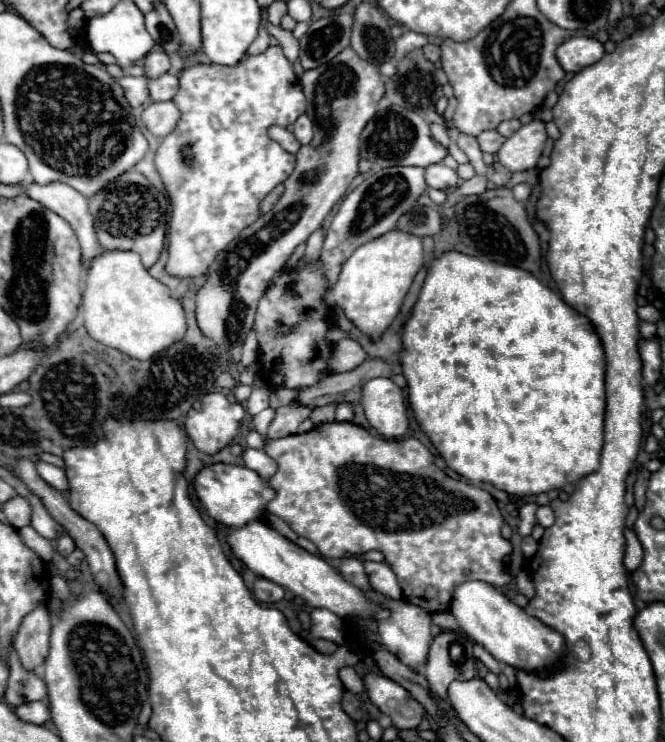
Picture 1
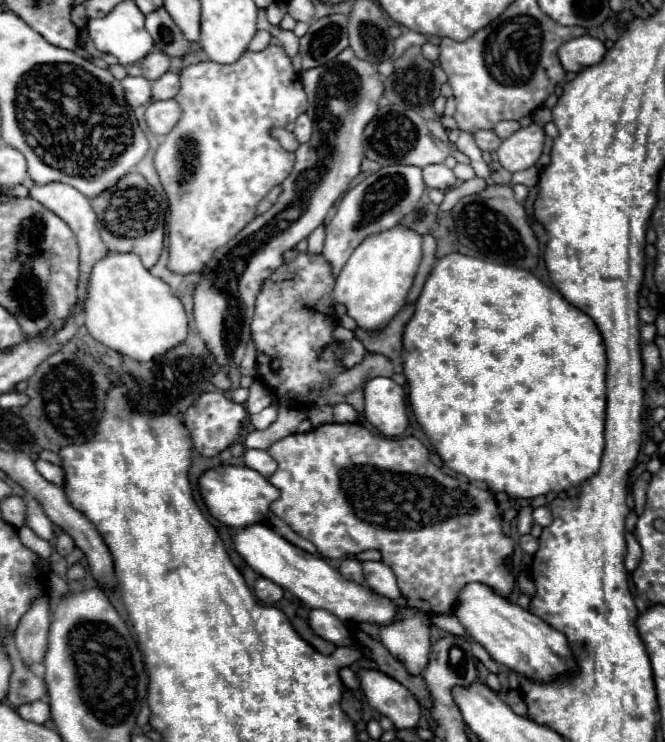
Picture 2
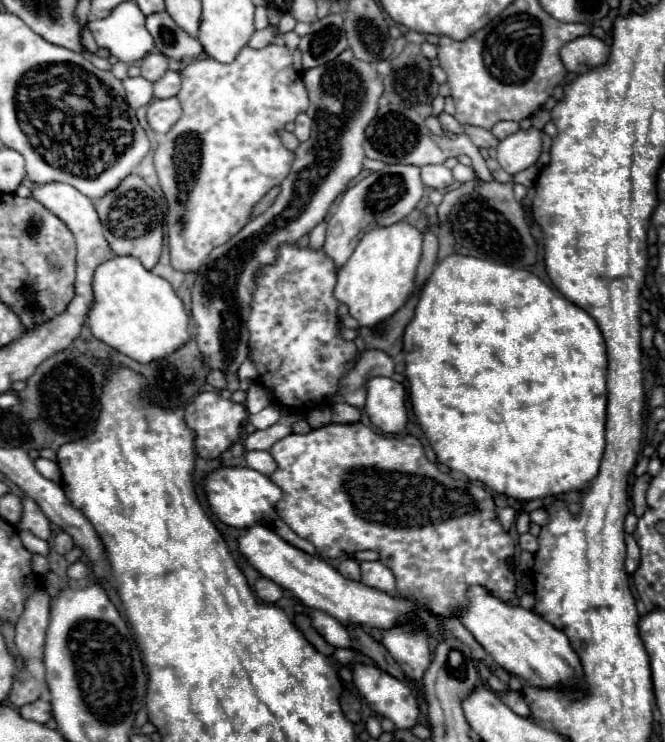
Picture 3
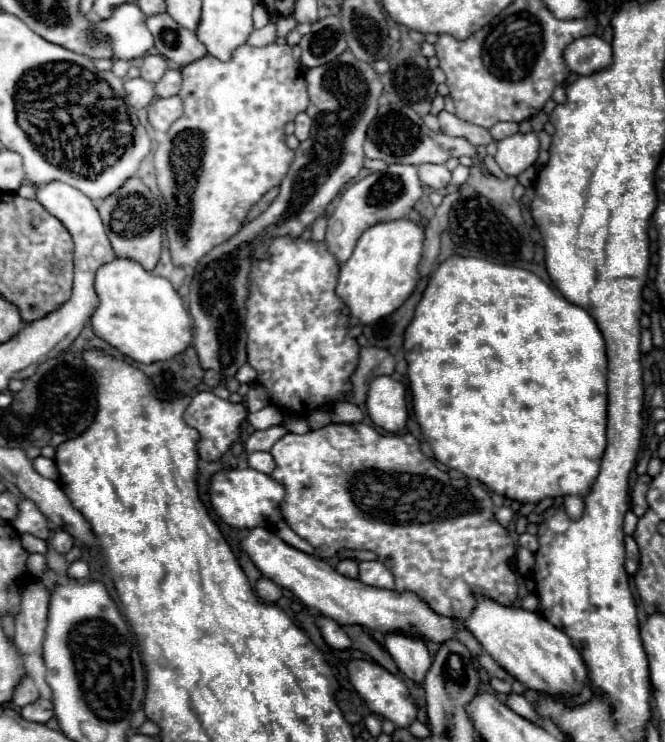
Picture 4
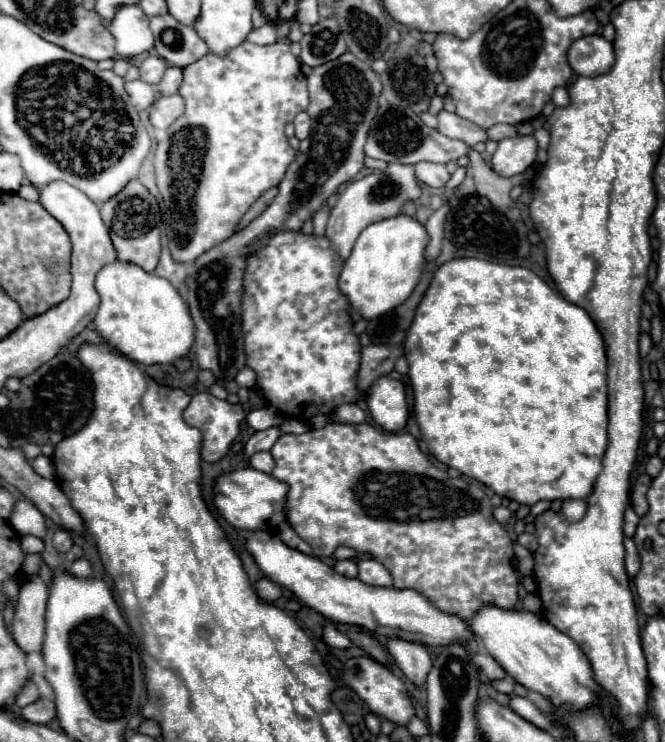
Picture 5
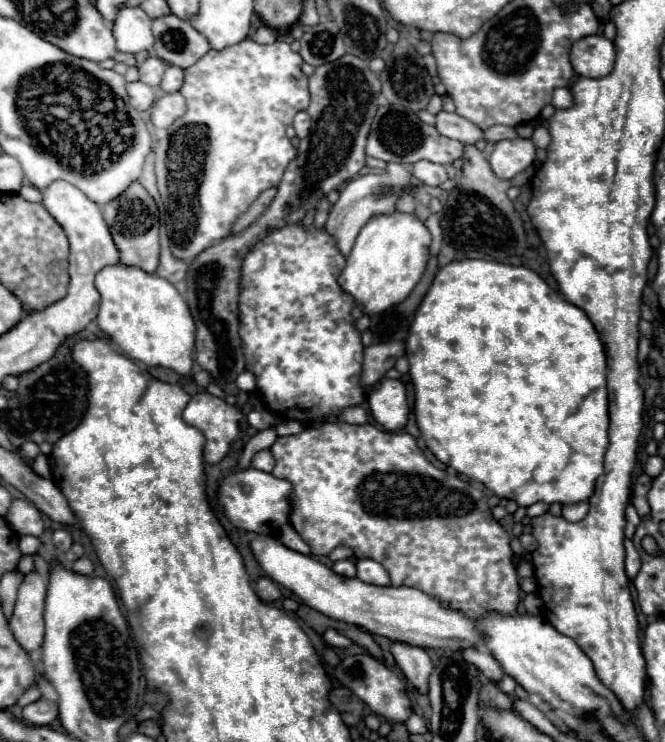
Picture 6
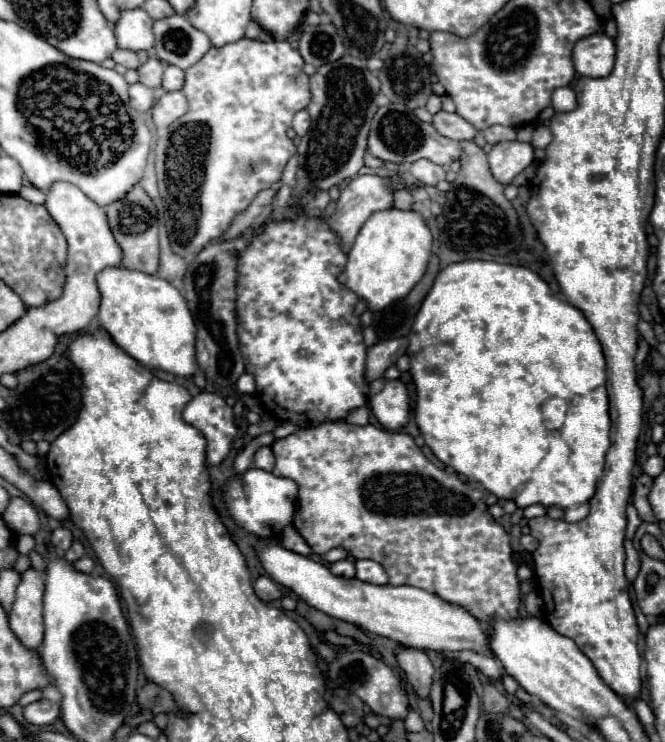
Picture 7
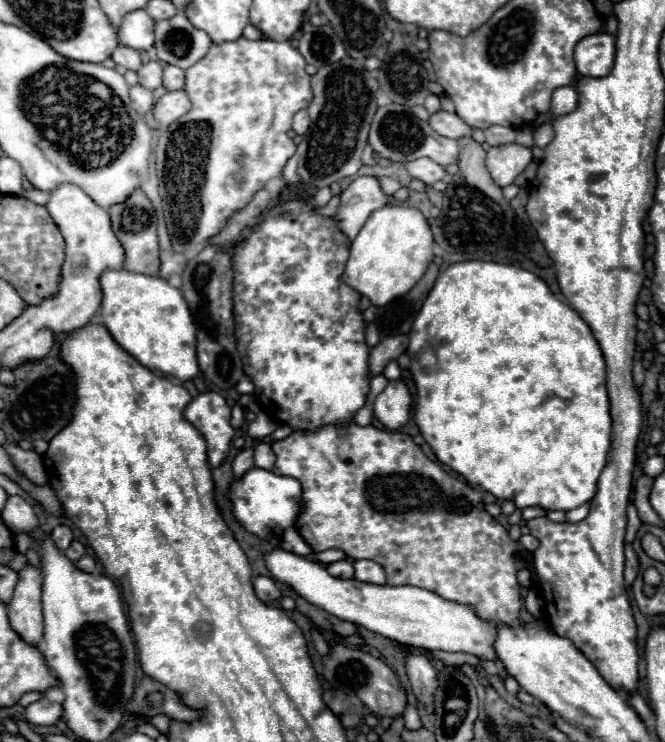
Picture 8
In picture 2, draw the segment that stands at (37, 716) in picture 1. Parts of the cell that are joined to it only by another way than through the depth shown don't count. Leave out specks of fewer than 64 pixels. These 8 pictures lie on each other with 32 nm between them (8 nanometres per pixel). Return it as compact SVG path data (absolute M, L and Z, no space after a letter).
M44 700L24 704L24 706L16 708L16 710L24 720L30 720L30 722L36 722L36 724L44 724L50 718L50 704L44 702Z

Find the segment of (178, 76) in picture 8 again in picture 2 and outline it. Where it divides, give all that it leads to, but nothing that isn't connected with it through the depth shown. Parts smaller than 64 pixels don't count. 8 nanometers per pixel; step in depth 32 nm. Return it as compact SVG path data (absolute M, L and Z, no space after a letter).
M166 72L162 78L152 82L152 98L154 100L168 100L174 98L180 90L180 78L174 72Z

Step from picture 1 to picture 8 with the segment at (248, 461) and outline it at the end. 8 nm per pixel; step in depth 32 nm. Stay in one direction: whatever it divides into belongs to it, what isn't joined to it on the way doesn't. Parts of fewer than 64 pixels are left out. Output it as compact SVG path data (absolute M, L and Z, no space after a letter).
M258 442L254 444L254 464L258 468L264 468L264 470L272 470L274 468L274 462L276 462L276 456L272 452L272 446L268 442Z

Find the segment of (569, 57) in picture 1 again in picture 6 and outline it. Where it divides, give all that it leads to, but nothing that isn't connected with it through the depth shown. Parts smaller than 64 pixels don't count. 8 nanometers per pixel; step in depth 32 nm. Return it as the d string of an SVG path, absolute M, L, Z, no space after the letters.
M600 34L580 38L572 46L570 60L576 74L580 76L588 78L608 76L614 68L614 44Z

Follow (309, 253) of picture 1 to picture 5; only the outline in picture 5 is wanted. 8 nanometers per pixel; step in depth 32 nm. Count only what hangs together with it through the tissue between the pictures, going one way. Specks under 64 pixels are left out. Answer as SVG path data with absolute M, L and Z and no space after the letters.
M324 204L324 206L322 206L322 208L320 208L316 214L314 214L314 234L316 234L316 236L322 236L322 234L324 234L328 214L330 214L328 204Z

